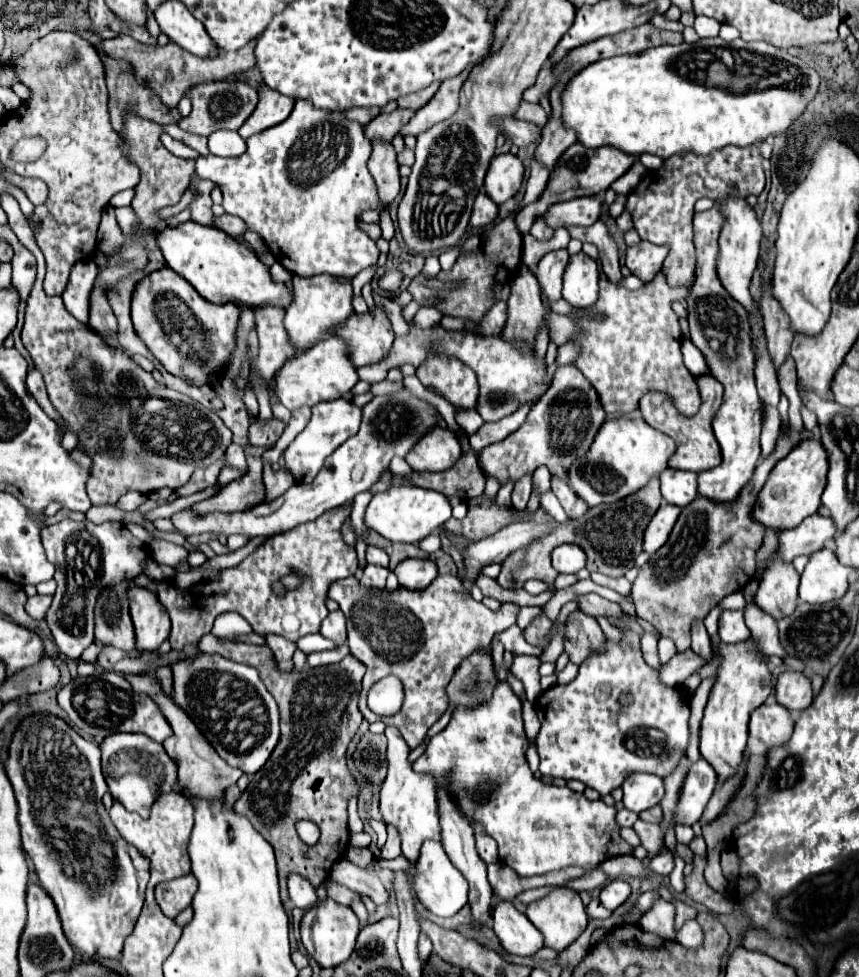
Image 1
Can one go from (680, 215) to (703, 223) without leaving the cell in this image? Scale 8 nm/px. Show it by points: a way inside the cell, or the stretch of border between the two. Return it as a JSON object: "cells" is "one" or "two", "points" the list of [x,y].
{"cells":"two","points":[[688,289],[692,286],[696,268],[696,250],[693,242],[694,232],[692,227],[692,219],[695,212]]}

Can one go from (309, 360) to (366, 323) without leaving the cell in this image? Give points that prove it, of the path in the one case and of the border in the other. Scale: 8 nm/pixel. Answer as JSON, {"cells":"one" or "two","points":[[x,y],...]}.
{"cells":"two","points":[[328,335],[339,337],[340,339],[343,339],[345,341],[348,357],[357,368]]}

